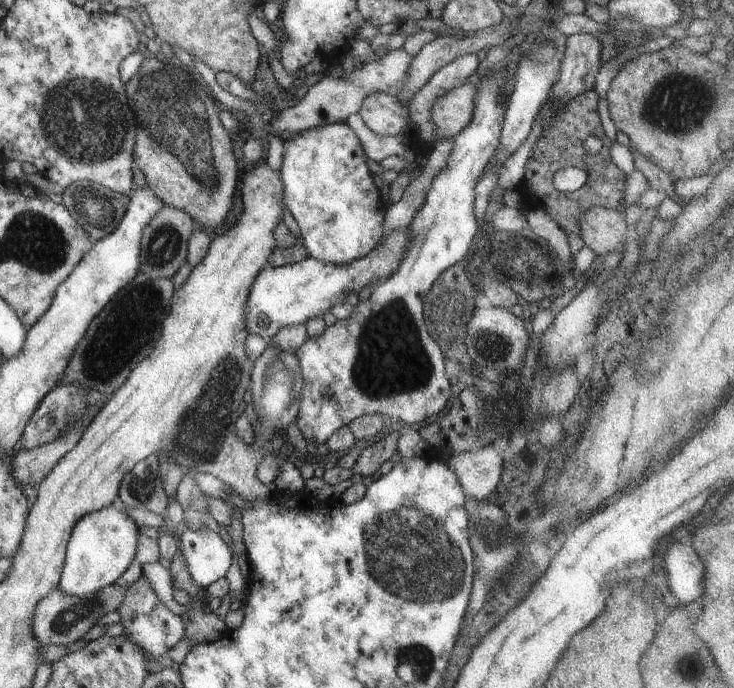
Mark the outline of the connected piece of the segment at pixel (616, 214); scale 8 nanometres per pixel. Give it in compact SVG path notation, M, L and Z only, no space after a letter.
M592 206L578 216L578 228L586 246L595 251L599 259L616 248L625 248L629 238L626 215L619 209Z

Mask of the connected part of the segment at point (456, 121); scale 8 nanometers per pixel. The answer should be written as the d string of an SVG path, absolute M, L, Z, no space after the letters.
M466 83L444 96L440 96L432 106L432 122L436 126L436 140L454 138L464 130L474 116L474 100L478 85Z

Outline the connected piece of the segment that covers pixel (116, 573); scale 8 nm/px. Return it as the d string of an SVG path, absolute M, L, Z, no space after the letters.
M116 504L86 514L72 529L62 568L62 578L57 588L70 596L88 596L116 582L136 556L138 533L140 526L124 510L116 508Z

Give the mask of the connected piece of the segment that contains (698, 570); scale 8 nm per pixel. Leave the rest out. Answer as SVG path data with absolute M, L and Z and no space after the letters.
M672 543L664 555L664 562L668 586L676 598L691 602L704 592L704 562L692 544Z

